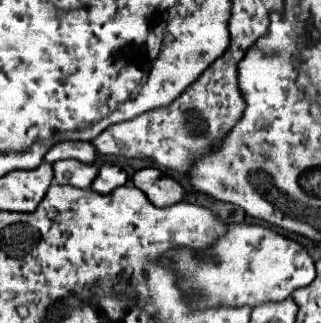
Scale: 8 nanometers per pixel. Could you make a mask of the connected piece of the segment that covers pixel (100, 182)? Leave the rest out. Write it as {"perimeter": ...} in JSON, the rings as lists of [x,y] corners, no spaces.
{"perimeter":[[[104,163],[104,165],[100,167],[98,177],[96,177],[94,183],[92,183],[92,189],[98,191],[98,193],[110,193],[112,189],[124,185],[126,181],[128,181],[128,175],[126,175],[126,171],[124,171],[122,167]]]}

